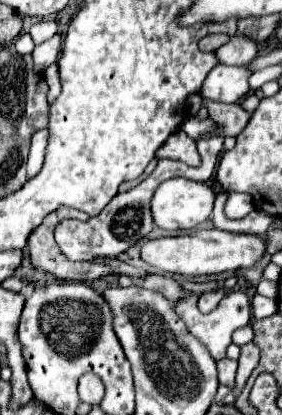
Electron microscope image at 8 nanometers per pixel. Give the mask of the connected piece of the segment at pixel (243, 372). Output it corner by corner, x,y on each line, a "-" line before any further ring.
254,344
242,346
242,354
240,354
240,362
238,362
238,374
236,374
236,384
234,384
234,392
236,394
240,394
240,390
244,388
246,380
250,378
252,370
258,366
258,358
260,358
260,350

